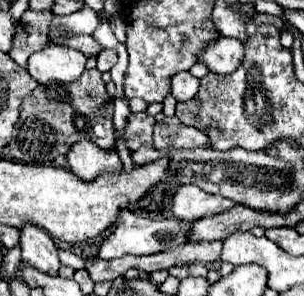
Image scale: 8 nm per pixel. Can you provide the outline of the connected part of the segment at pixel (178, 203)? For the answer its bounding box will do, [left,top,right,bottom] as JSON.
[172,185,236,223]

